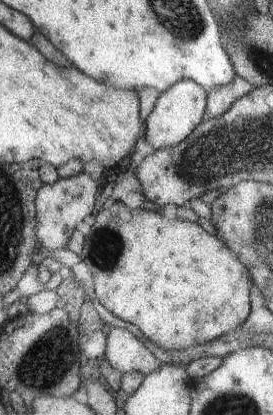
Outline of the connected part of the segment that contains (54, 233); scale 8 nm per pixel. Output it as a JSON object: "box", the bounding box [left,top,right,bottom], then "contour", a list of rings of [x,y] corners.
{"box":[35,172,100,254],"contour":[[[81,172],[66,179],[57,179],[53,184],[42,183],[35,197],[36,204],[36,238],[39,247],[47,246],[51,252],[71,248],[73,252],[81,254],[83,246],[83,233],[73,231],[78,222],[81,222],[84,216],[89,216],[91,206],[97,202],[97,188],[100,181],[90,178],[85,172]]]}

